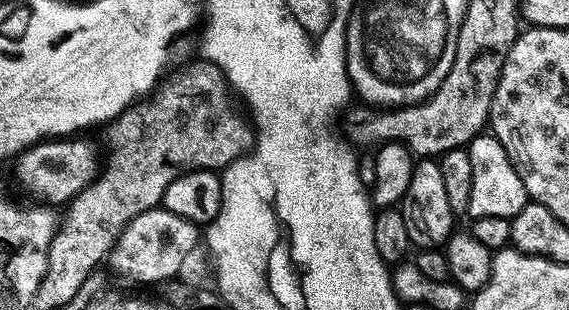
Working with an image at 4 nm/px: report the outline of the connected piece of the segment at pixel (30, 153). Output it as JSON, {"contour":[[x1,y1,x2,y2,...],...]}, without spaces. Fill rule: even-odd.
{"contour":[[74,136,69,140,47,140,30,147,16,159,18,176,23,184,35,194,35,199,48,204,69,204,84,188,93,184,100,173,98,154,85,142,85,137]]}

